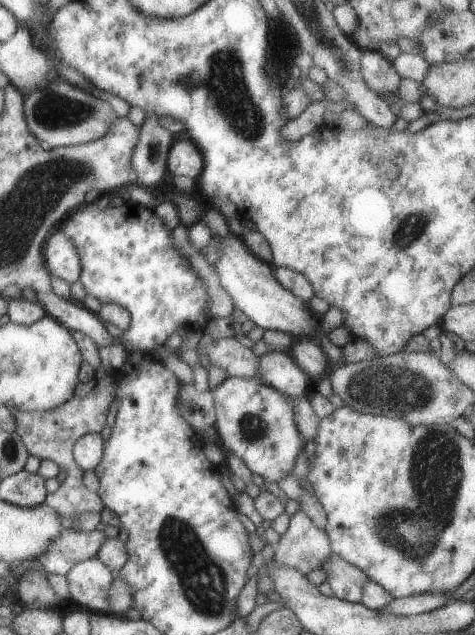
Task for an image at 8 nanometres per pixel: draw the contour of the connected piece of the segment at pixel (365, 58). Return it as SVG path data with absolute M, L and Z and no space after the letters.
M361 49L360 52L360 72L368 88L379 96L383 92L396 94L403 79L392 62L379 51Z

